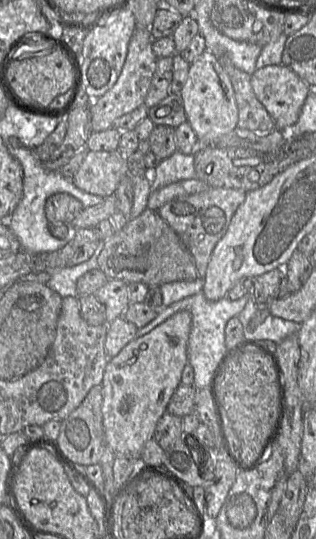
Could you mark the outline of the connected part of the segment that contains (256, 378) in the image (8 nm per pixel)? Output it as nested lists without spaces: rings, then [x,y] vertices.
[[[246,345],[231,354],[215,381],[213,393],[220,408],[223,441],[230,447],[229,456],[235,459],[238,466],[250,464],[269,440],[277,415],[278,387],[269,354],[254,345]]]

